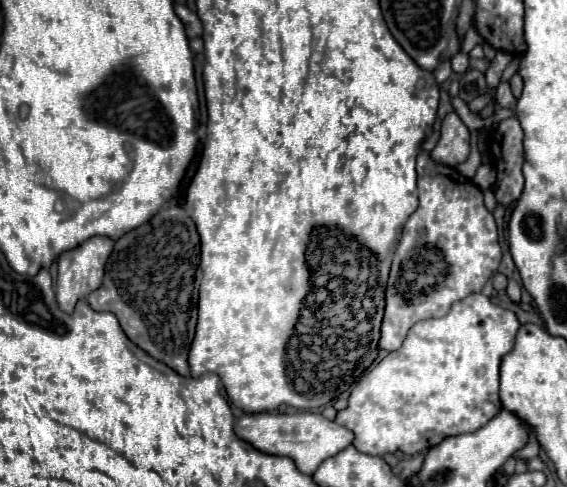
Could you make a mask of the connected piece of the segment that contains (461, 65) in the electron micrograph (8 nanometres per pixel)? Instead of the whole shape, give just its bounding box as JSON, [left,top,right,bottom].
[451,52,469,74]

